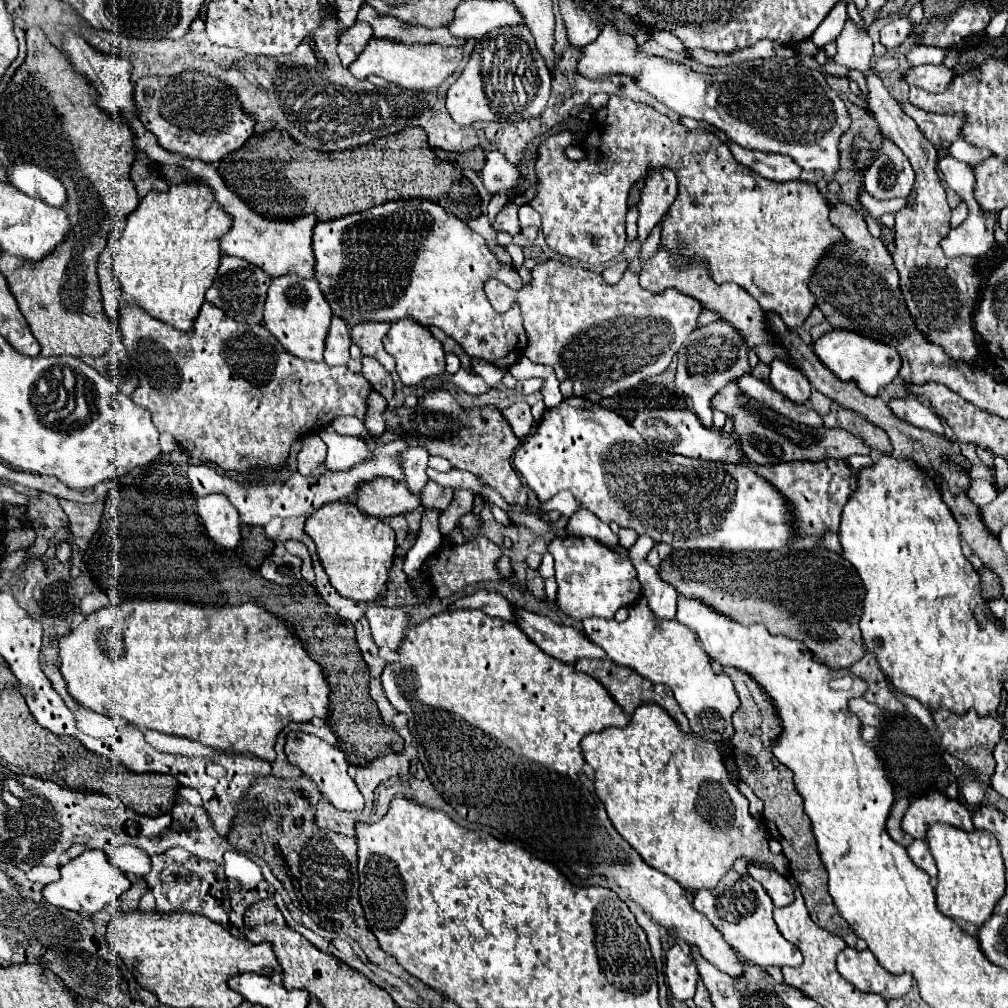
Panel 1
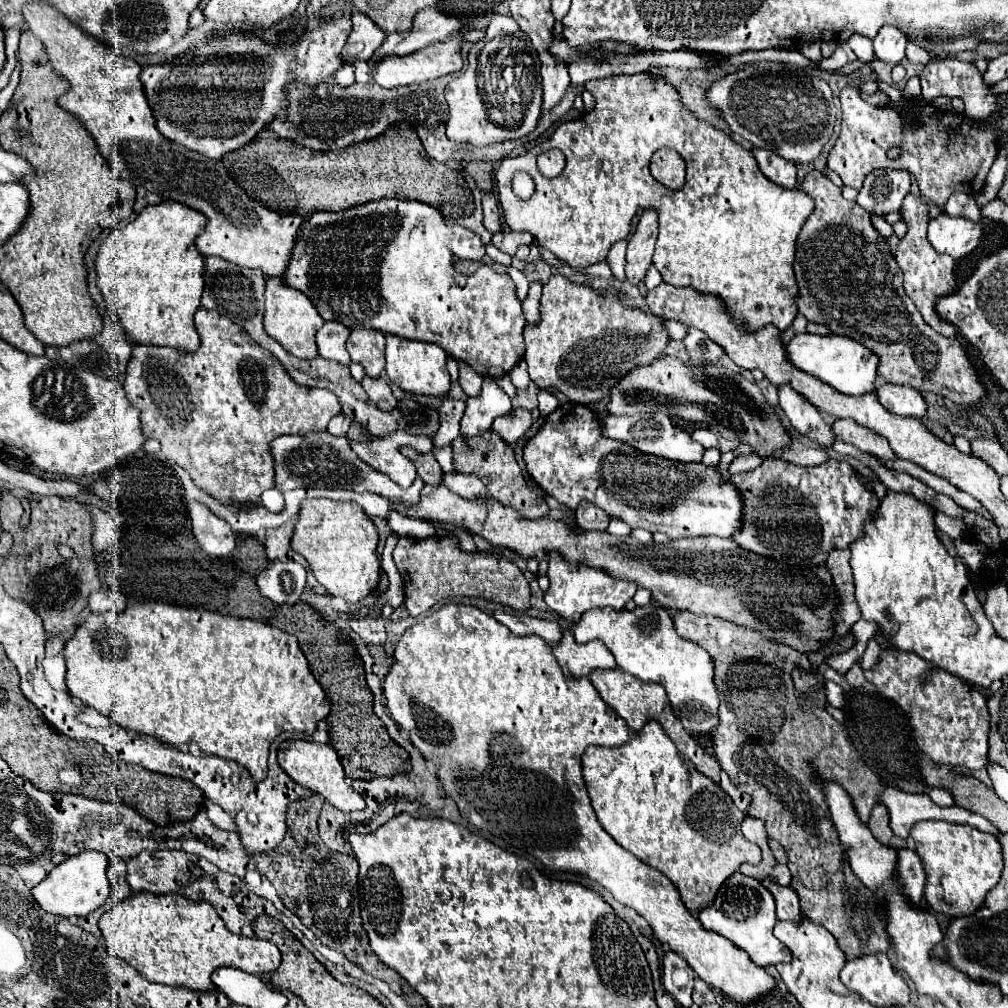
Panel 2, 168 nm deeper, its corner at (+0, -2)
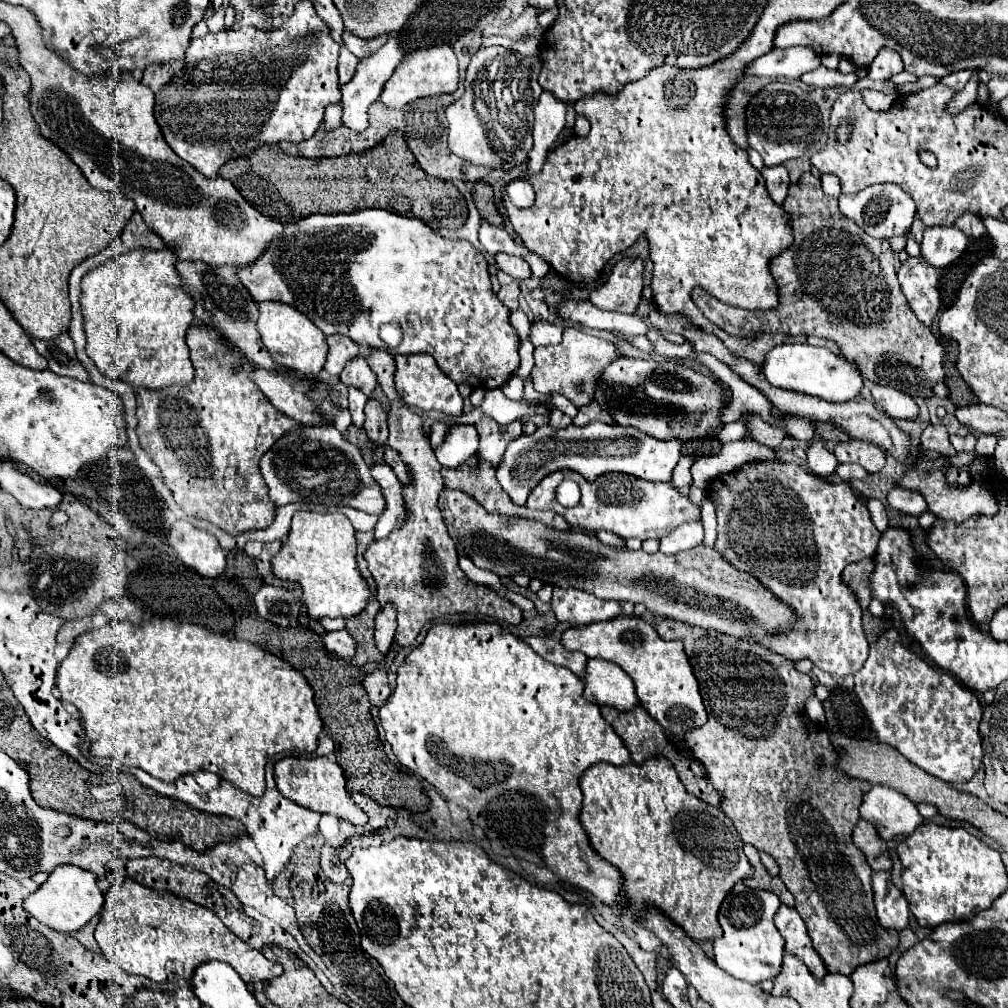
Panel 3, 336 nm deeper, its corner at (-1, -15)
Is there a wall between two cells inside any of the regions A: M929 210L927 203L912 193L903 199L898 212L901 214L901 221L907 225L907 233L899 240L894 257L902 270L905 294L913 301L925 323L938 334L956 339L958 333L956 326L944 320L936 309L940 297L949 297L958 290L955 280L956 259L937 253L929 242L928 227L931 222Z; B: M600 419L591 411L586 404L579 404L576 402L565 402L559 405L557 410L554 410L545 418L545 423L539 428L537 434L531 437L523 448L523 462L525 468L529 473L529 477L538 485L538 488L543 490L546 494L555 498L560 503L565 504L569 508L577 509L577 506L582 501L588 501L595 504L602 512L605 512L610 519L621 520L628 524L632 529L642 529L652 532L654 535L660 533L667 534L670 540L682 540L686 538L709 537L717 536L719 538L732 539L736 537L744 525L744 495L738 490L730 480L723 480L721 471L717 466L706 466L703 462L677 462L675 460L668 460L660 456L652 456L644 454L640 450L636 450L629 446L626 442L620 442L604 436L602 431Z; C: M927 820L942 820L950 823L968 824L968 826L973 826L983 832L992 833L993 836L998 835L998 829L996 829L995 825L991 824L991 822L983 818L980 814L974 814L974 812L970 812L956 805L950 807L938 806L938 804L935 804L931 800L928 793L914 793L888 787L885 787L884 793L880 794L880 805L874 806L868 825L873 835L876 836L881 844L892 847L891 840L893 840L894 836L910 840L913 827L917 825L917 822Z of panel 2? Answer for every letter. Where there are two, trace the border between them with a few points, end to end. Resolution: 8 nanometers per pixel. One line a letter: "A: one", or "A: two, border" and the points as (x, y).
A: one
B: one
C: two, border (880, 805), (883, 804), (888, 809), (890, 829), (894, 835)

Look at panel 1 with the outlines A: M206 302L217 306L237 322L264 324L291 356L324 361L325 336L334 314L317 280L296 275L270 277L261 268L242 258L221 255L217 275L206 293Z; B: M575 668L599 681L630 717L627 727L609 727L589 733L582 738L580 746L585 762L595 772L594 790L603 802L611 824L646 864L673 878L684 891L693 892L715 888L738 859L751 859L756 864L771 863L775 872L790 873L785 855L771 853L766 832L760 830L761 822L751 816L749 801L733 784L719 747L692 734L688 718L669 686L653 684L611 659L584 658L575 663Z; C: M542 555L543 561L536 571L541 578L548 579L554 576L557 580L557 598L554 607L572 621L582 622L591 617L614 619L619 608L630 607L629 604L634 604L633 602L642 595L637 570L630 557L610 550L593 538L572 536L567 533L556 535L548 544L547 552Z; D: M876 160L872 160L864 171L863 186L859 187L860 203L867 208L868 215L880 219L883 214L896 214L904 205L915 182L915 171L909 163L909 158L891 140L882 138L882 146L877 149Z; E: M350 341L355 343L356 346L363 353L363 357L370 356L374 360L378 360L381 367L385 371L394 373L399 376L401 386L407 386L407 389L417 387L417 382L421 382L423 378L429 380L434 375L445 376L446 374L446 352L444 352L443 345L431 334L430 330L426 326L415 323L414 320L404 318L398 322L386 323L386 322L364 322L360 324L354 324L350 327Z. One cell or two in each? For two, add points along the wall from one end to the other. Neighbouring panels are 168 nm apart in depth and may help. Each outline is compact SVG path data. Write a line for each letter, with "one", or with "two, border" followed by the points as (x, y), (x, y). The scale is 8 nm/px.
A: two, border (272, 277), (263, 304), (262, 323)
B: two, border (629, 716), (642, 703), (656, 703), (674, 720), (684, 733), (691, 733)
C: two, border (547, 551), (552, 555), (554, 575)
D: two, border (864, 186), (864, 189), (870, 195), (878, 199), (905, 198)
E: two, border (391, 323), (383, 336), (382, 344), (394, 360), (395, 371)

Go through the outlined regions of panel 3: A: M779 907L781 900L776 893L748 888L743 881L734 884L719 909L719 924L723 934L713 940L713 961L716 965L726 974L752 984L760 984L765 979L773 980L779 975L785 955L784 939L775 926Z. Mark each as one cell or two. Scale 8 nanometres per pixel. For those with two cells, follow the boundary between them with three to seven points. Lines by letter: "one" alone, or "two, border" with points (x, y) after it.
A: one

